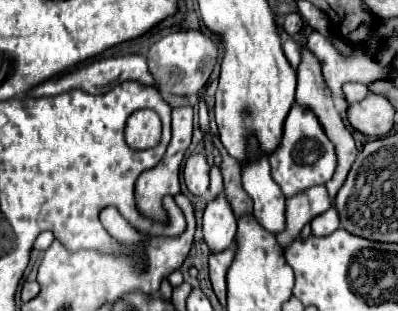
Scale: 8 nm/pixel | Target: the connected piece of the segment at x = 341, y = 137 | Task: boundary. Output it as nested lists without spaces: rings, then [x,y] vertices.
[[[277,19],[277,27],[279,27],[281,41],[293,39],[293,41],[297,41],[297,43],[303,47],[303,49],[301,49],[301,63],[299,63],[299,67],[297,67],[297,103],[299,103],[299,105],[307,105],[309,109],[315,111],[315,115],[319,117],[319,121],[321,121],[325,133],[331,137],[331,141],[333,141],[335,147],[337,147],[339,165],[337,165],[335,177],[327,183],[327,189],[329,189],[329,193],[331,193],[331,199],[335,199],[335,193],[341,189],[341,185],[343,185],[343,181],[345,181],[345,177],[347,177],[347,173],[349,173],[349,169],[351,169],[351,165],[353,165],[353,161],[355,161],[357,149],[355,149],[353,135],[347,131],[347,127],[345,127],[345,123],[343,123],[339,111],[335,109],[333,95],[331,95],[331,91],[329,91],[329,87],[327,87],[327,83],[325,83],[325,79],[323,79],[323,73],[321,73],[321,63],[319,63],[319,59],[309,51],[309,47],[307,47],[307,37],[305,37],[303,33],[295,33],[295,35],[285,33],[279,19]]]

